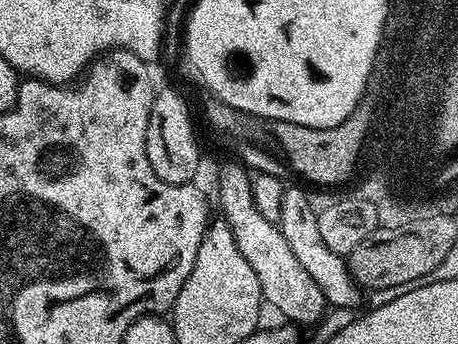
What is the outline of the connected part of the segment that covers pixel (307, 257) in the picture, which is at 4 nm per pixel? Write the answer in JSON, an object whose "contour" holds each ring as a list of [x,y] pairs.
{"contour":[[[292,186],[286,187],[278,226],[292,252],[295,253],[295,258],[299,260],[299,264],[303,265],[315,284],[319,285],[319,290],[323,292],[326,303],[330,307],[337,308],[355,307],[361,298],[361,288],[350,276],[346,259],[342,255],[331,252],[323,244],[323,238],[319,233],[318,211],[314,203],[311,204],[305,191],[292,188]]]}

